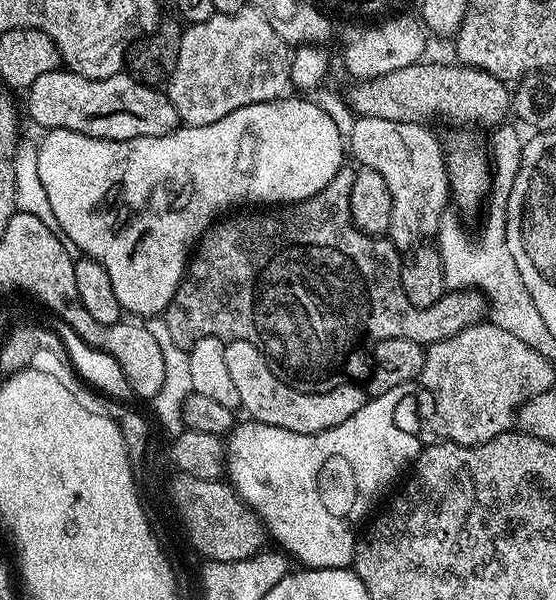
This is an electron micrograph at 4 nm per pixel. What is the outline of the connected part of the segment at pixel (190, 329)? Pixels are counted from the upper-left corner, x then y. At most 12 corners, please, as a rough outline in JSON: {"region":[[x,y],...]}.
{"region":[[341,167],[213,222],[162,316],[293,385],[367,380],[414,305]]}

